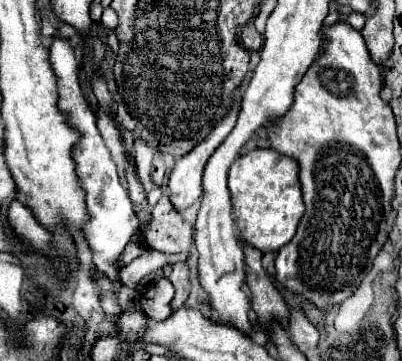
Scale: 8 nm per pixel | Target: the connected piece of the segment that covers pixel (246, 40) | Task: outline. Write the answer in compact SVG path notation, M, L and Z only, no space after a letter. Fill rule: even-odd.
M250 19L246 25L244 25L244 29L242 29L242 43L244 43L244 47L246 49L252 49L252 51L256 51L256 49L260 49L263 45L263 35L260 34L254 26L254 19Z

